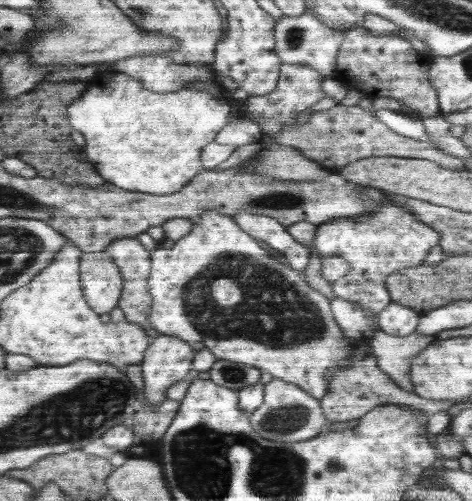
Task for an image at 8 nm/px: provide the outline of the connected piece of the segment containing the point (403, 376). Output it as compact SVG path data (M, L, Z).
M383 331L374 333L370 344L377 366L406 392L414 394L411 381L411 364L415 356L434 342L434 336L414 331L409 335L392 335Z

